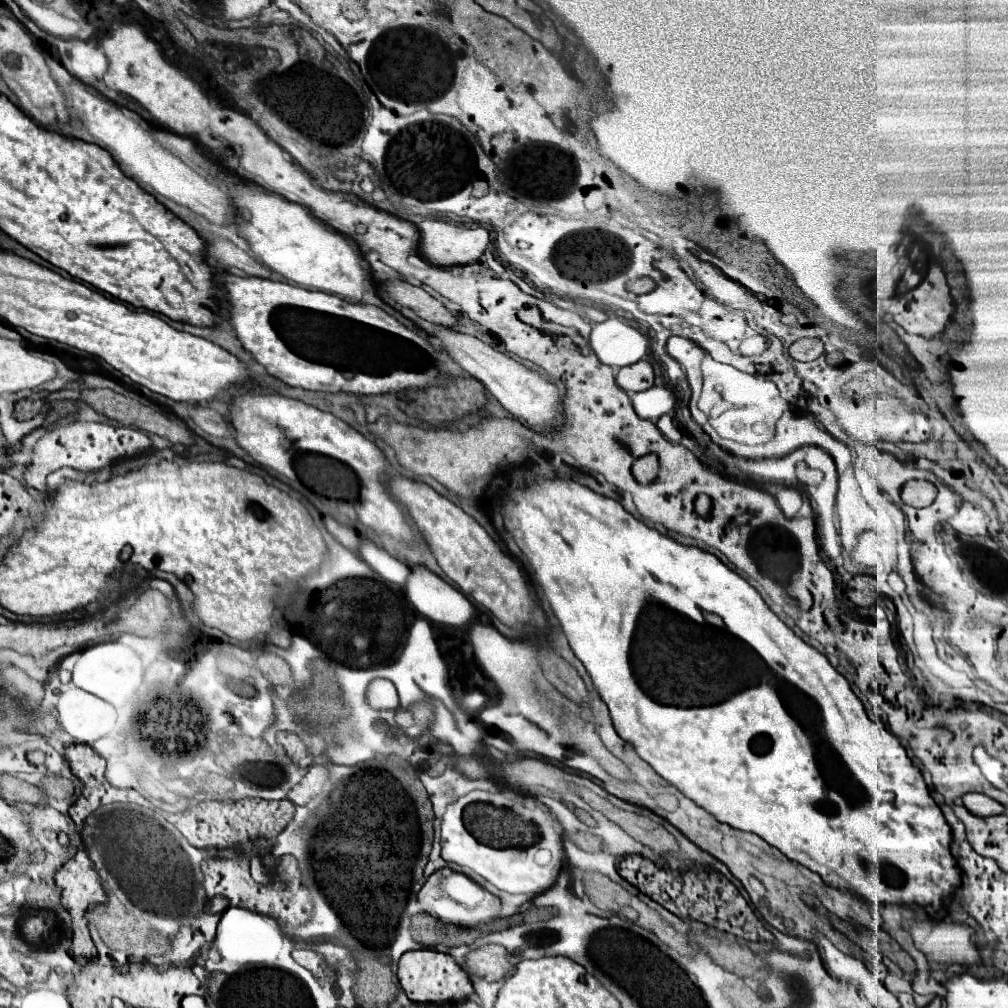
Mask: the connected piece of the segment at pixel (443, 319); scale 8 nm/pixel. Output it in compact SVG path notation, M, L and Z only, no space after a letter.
M389 280L381 286L381 290L387 292L401 306L411 308L423 320L429 320L429 322L445 326L445 328L455 328L455 324L457 324L457 316L453 312L449 312L431 294L427 294L423 288L417 288L409 282L401 282L401 280Z

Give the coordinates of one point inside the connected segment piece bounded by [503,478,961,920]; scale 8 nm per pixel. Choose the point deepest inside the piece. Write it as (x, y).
(794, 758)

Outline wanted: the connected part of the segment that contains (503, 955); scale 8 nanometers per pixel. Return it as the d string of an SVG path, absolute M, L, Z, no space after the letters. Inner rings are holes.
M489 944L471 950L467 954L467 968L471 974L479 978L485 978L487 982L495 982L505 978L513 970L513 964L509 962L507 950L503 946Z

